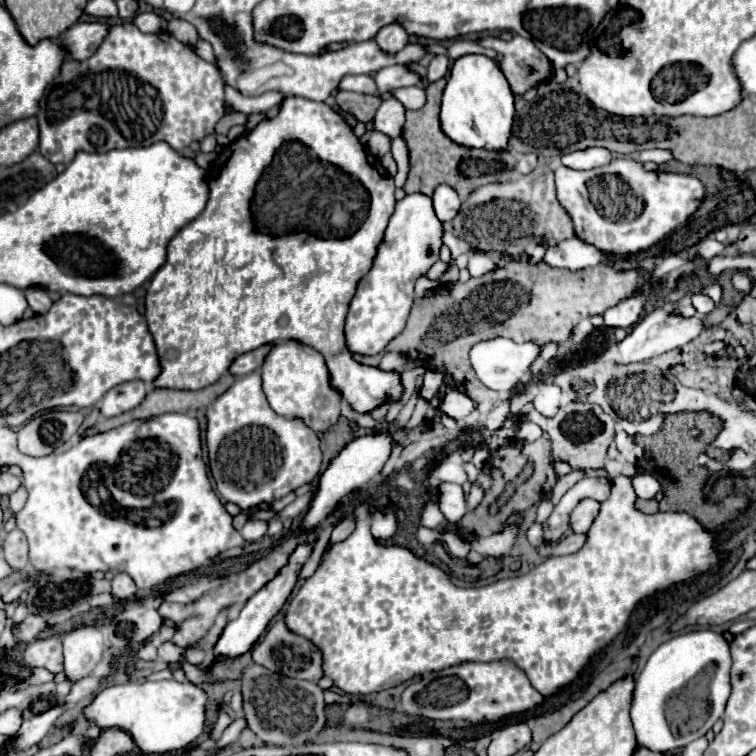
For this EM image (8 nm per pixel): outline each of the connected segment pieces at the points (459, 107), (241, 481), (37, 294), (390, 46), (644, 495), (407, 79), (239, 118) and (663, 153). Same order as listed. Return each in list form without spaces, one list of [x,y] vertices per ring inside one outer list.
[[[464,55],[452,63],[442,95],[440,127],[454,143],[500,151],[508,147],[514,121],[514,97],[500,67],[486,55]]]
[[[258,371],[238,377],[234,385],[208,407],[206,417],[210,471],[216,479],[218,493],[244,511],[264,501],[272,503],[282,499],[300,485],[310,483],[320,471],[322,451],[316,433],[300,419],[286,419],[268,405]]]
[[[40,285],[26,287],[24,295],[26,295],[26,301],[34,313],[46,313],[52,307],[52,297],[46,287],[40,287]]]
[[[392,23],[392,25],[382,27],[374,39],[380,45],[380,49],[384,49],[386,53],[398,53],[402,47],[408,45],[410,35],[400,23]]]
[[[642,473],[638,477],[632,477],[632,485],[634,485],[634,491],[640,499],[654,499],[654,495],[660,489],[658,479],[652,477],[650,473]]]
[[[392,65],[392,67],[384,67],[376,73],[376,85],[380,89],[380,93],[388,93],[396,87],[410,87],[422,85],[422,77],[418,73],[414,73],[410,69],[410,65]]]
[[[229,112],[226,113],[222,119],[217,123],[215,128],[215,134],[227,135],[228,131],[234,125],[244,125],[248,119],[248,116],[243,113]]]
[[[648,149],[648,151],[642,151],[638,155],[640,161],[654,161],[654,163],[666,163],[672,159],[670,151],[668,149]]]

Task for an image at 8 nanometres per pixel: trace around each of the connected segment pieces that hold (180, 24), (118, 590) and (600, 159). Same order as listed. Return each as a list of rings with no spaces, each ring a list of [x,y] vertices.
[[[178,17],[168,21],[168,33],[186,45],[194,45],[198,41],[198,33],[196,33],[194,25],[184,19],[178,19]]]
[[[116,573],[112,579],[112,595],[118,599],[130,599],[136,595],[136,583],[126,573]]]
[[[588,147],[582,151],[572,151],[568,155],[562,155],[562,163],[570,169],[594,169],[608,165],[612,161],[612,153],[602,147]]]

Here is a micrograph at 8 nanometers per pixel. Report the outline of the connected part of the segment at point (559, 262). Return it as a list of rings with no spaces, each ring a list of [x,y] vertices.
[[[578,237],[564,239],[550,245],[544,255],[544,263],[552,267],[560,267],[560,269],[570,269],[570,271],[594,267],[598,263],[606,263],[614,267],[614,261],[608,259],[600,249],[596,249],[590,243],[580,241]]]

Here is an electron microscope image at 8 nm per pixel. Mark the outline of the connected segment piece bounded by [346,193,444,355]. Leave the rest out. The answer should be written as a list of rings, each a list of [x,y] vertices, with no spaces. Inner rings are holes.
[[[410,193],[402,201],[396,201],[396,211],[388,223],[384,241],[378,247],[374,265],[360,279],[350,303],[346,317],[346,343],[352,353],[376,355],[404,329],[414,301],[414,283],[436,261],[440,261],[442,235],[444,227],[436,217],[432,197]]]

